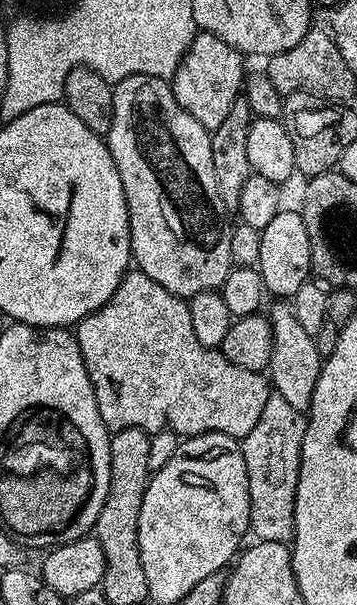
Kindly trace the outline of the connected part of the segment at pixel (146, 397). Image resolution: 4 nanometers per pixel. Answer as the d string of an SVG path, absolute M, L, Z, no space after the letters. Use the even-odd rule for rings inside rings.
M129 269L121 276L120 283L104 307L99 307L92 315L75 324L76 344L80 346L88 379L96 394L98 413L105 427L113 432L122 431L125 427L137 427L149 433L168 428L180 437L205 435L213 431L237 441L254 428L266 396L265 376L251 371L252 395L208 395L204 387L212 387L212 379L220 375L216 367L224 367L224 357L219 350L204 347L197 341L191 329L188 306L181 296L162 289L162 285L146 277L146 273Z

